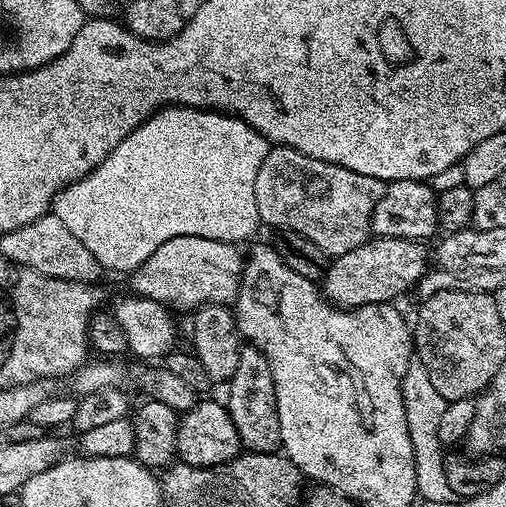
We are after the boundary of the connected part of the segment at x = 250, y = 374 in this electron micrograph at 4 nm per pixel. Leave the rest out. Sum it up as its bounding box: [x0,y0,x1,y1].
[227,345,281,454]

